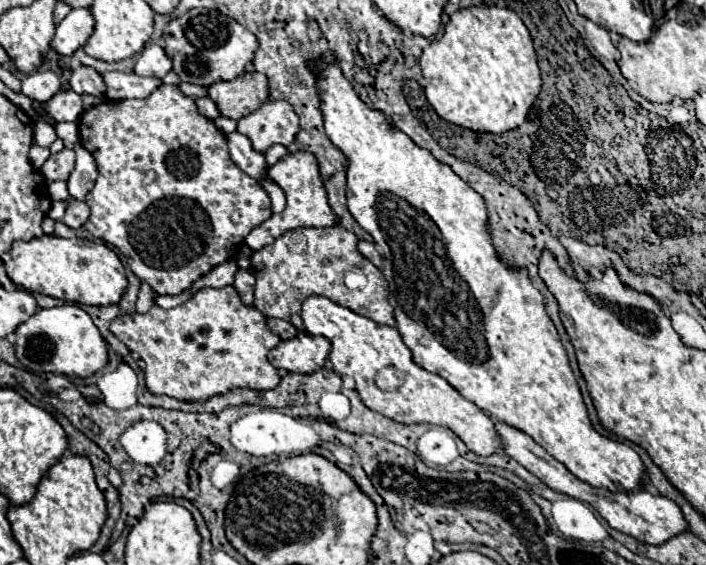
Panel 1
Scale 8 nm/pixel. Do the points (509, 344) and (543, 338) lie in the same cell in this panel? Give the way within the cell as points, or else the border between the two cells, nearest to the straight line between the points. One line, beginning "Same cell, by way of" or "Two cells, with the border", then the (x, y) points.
Same cell, by way of (526, 333)

